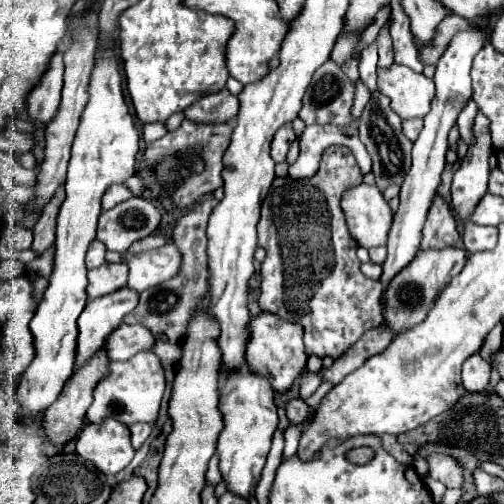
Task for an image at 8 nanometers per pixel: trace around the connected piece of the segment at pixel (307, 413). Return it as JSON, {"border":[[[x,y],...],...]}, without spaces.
{"border":[[[291,399],[291,401],[285,405],[285,411],[287,411],[289,423],[301,423],[301,421],[305,421],[307,417],[313,417],[313,413],[315,413],[315,411],[311,411],[311,409],[307,407],[307,403],[301,401],[301,399]]]}

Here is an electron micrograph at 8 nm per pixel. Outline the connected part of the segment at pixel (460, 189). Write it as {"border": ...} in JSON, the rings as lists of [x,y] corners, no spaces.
{"border":[[[477,113],[473,133],[475,133],[475,145],[469,147],[465,159],[457,169],[457,179],[453,179],[451,185],[453,207],[463,221],[469,219],[471,211],[487,191],[491,135],[489,135],[489,123],[485,115]]]}

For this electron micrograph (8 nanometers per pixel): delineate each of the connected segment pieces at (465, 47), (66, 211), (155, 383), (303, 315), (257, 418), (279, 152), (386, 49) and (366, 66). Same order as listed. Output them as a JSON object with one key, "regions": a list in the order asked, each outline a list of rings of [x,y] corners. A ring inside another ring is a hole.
{"regions":[[[[479,19],[475,21],[477,29],[471,31],[459,31],[449,49],[445,51],[445,55],[439,59],[437,63],[437,71],[435,71],[435,99],[431,101],[431,111],[423,117],[425,127],[419,133],[417,141],[413,143],[413,165],[401,185],[401,203],[397,213],[393,215],[393,225],[389,231],[389,241],[387,241],[387,249],[389,255],[383,263],[383,275],[381,275],[381,283],[387,285],[387,279],[391,279],[391,275],[395,275],[395,271],[401,271],[405,267],[405,263],[415,257],[415,251],[419,251],[421,245],[421,229],[423,229],[423,219],[427,217],[427,211],[431,207],[431,199],[437,193],[437,185],[441,181],[441,173],[445,167],[445,153],[447,153],[447,135],[451,131],[451,127],[457,121],[457,115],[463,111],[463,107],[467,105],[467,101],[471,99],[471,63],[473,57],[477,55],[479,47],[483,47],[485,43],[485,27],[493,21],[491,19]]],[[[97,49],[89,91],[91,99],[81,115],[81,123],[71,149],[65,183],[67,197],[57,217],[55,267],[45,297],[29,323],[29,329],[33,333],[35,359],[21,375],[21,383],[15,395],[15,401],[21,405],[23,415],[35,415],[41,409],[47,409],[59,397],[63,385],[75,371],[77,319],[87,305],[85,253],[95,239],[97,219],[101,215],[101,197],[111,183],[125,183],[135,173],[139,133],[121,91],[121,75],[115,49]]],[[[143,351],[127,361],[109,363],[109,373],[97,383],[93,391],[93,403],[87,409],[87,421],[101,423],[103,419],[111,417],[125,425],[131,425],[135,421],[155,423],[163,391],[165,391],[165,373],[155,353]]],[[[333,145],[325,149],[321,165],[313,177],[275,177],[261,205],[261,221],[257,223],[257,245],[267,251],[267,257],[261,265],[259,305],[265,311],[303,325],[307,355],[329,355],[337,359],[353,343],[357,343],[357,339],[365,331],[379,327],[379,301],[383,285],[361,273],[361,263],[357,259],[357,243],[355,239],[351,239],[351,233],[347,231],[347,223],[343,219],[343,211],[339,207],[343,191],[351,189],[351,185],[359,185],[361,181],[363,175],[351,151],[343,145]]],[[[249,369],[231,371],[223,383],[219,411],[223,413],[225,427],[219,435],[217,453],[223,479],[227,481],[227,491],[235,495],[251,497],[259,483],[261,469],[271,449],[271,437],[277,429],[277,407],[273,399],[275,391],[271,389],[269,381]]],[[[283,125],[275,133],[275,137],[271,141],[271,157],[273,157],[273,161],[283,163],[287,159],[287,151],[289,151],[293,139],[295,139],[295,133],[293,133],[293,127],[291,125]]],[[[387,21],[383,25],[383,29],[379,31],[379,35],[375,39],[375,45],[379,51],[379,67],[389,67],[393,63],[393,47],[391,35],[389,35],[389,25],[391,25],[391,21]]],[[[369,45],[363,49],[359,59],[359,79],[369,87],[369,91],[375,91],[377,87],[375,71],[377,71],[377,55],[375,55],[375,47]]]]}

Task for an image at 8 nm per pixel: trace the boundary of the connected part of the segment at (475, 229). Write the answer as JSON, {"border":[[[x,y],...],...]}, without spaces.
{"border":[[[467,221],[463,229],[463,243],[469,253],[487,251],[495,247],[495,235],[497,235],[497,227],[481,227]]]}

